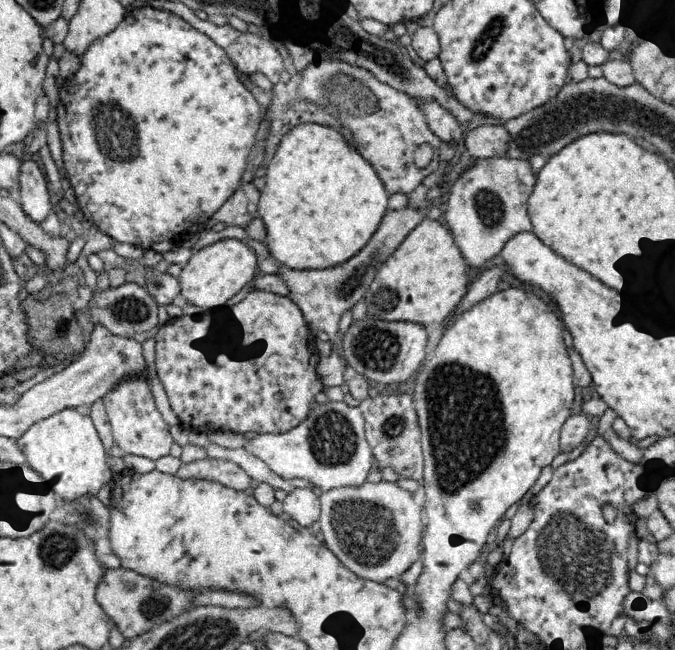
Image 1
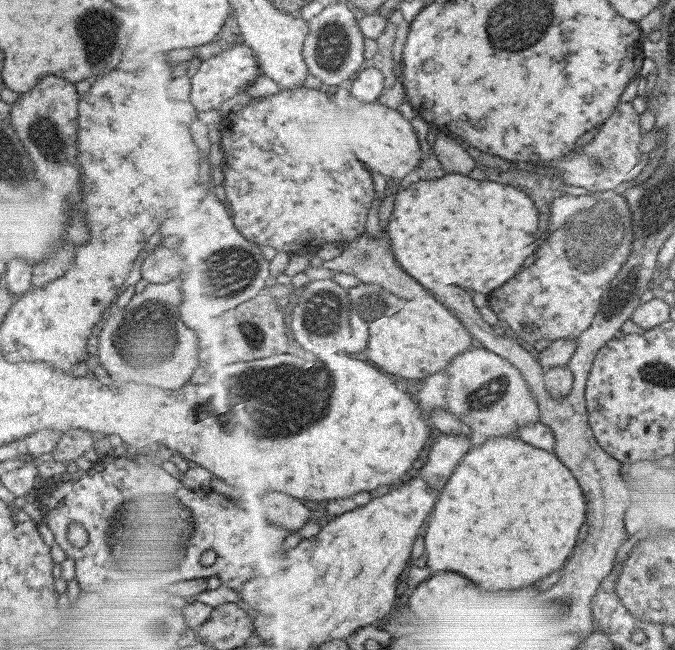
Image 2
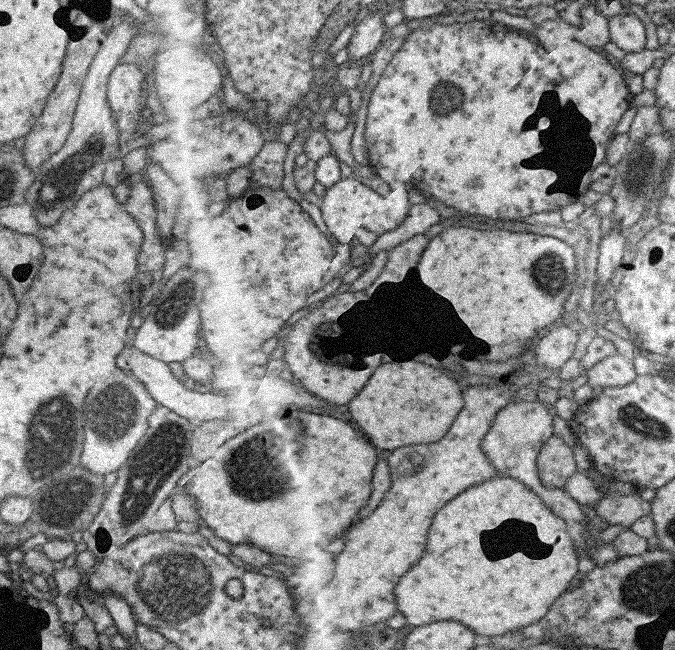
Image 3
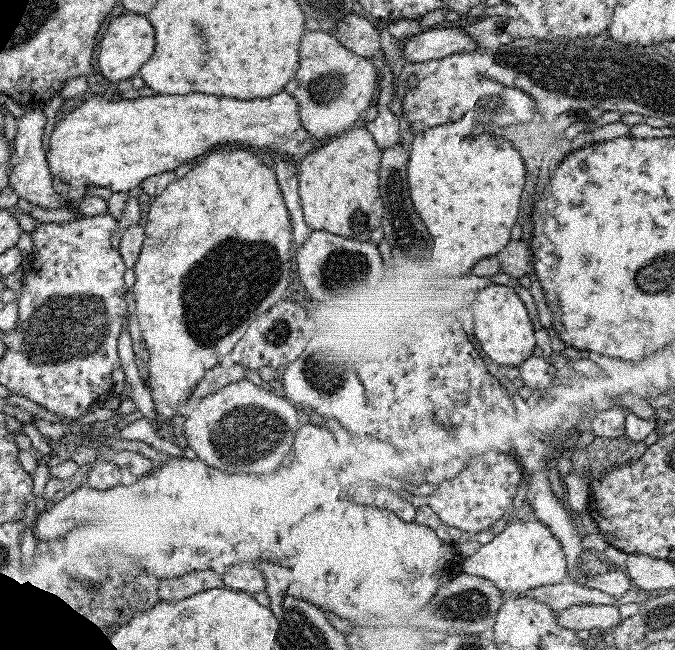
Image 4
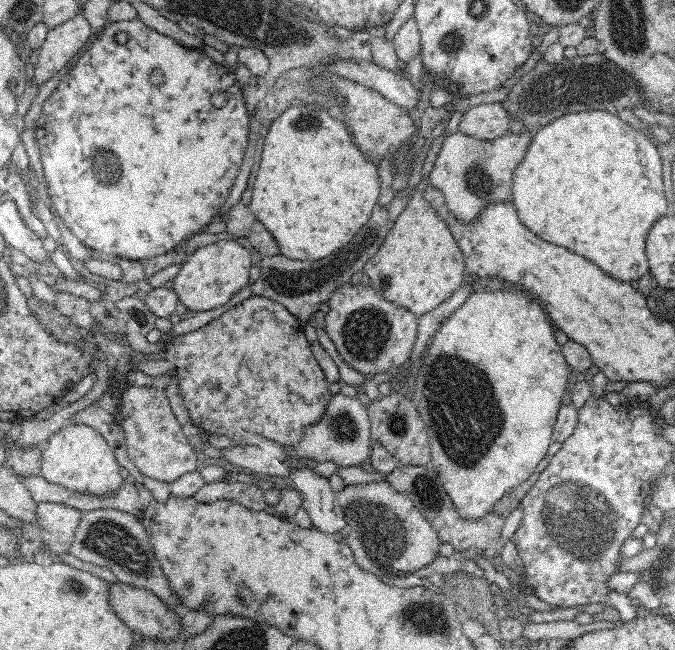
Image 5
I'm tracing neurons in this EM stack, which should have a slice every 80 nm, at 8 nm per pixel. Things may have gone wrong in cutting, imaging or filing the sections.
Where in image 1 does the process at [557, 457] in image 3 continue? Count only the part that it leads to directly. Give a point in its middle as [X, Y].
[490, 140]

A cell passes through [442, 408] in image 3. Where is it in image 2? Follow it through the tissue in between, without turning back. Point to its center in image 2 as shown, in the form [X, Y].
[411, 337]

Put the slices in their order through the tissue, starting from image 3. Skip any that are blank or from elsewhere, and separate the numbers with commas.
3, 5, 4, 1, 2

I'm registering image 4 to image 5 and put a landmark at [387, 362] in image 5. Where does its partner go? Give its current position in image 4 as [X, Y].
[315, 286]

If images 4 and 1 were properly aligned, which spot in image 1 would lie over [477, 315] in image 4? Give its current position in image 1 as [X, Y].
[247, 280]

